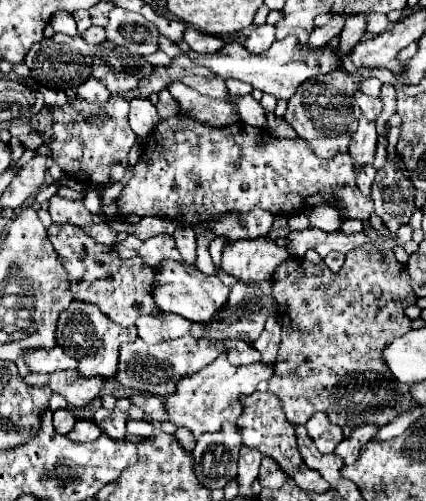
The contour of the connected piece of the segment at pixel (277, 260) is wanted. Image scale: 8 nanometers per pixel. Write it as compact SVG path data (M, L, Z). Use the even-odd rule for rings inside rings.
M269 235L234 242L223 249L221 267L225 273L249 285L269 281L289 257L289 251L279 247Z

